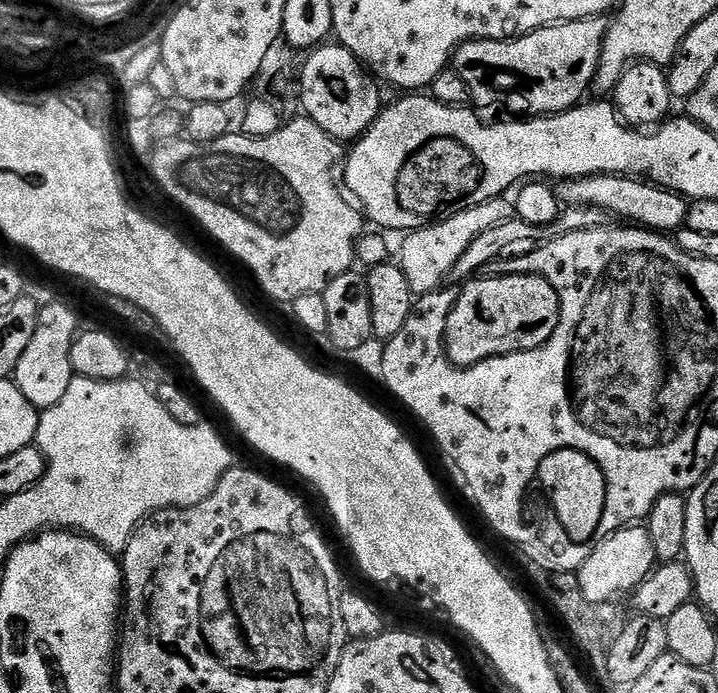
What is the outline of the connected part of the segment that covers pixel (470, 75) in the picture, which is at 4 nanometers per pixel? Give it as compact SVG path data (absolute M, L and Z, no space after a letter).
M593 16L590 20L568 20L565 24L540 28L515 40L471 40L456 49L451 67L455 68L462 82L470 86L473 105L492 108L497 104L500 108L509 108L512 111L509 113L516 118L555 116L557 112L576 107L587 97L584 95L588 88L590 92L593 87L608 25L604 16Z

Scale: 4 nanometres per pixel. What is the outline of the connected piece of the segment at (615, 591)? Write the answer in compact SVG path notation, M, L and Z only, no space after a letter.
M629 526L620 528L608 535L586 558L584 565L578 570L578 587L586 602L597 606L606 606L615 596L635 592L644 579L657 567L654 542L650 538L647 527Z

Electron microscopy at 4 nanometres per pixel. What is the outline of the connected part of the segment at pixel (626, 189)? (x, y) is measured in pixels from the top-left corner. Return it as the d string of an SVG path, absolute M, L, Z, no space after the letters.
M578 176L575 178L564 178L559 181L558 195L565 205L578 208L598 208L601 213L613 212L621 216L621 221L631 222L636 226L659 232L661 234L676 234L688 223L689 201L681 196L679 192L673 192L671 188L662 188L659 184L645 182L640 178L631 176Z

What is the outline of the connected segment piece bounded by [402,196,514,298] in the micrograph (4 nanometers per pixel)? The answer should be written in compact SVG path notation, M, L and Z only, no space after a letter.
M499 196L490 202L470 206L453 216L445 216L444 219L428 224L424 228L411 229L403 237L405 240L402 267L408 285L412 288L413 297L419 298L428 292L437 291L451 277L452 267L458 262L458 258L462 258L462 254L466 254L466 250L470 250L470 242L474 242L478 234L486 234L486 230L505 224L507 220L513 219L513 216L513 201Z

